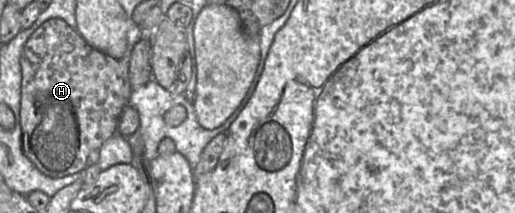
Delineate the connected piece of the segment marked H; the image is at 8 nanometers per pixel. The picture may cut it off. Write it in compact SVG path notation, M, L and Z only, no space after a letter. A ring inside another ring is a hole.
M51 18L24 44L20 66L23 153L51 178L82 172L89 153L118 132L119 116L127 105L119 60L91 47L61 18Z

